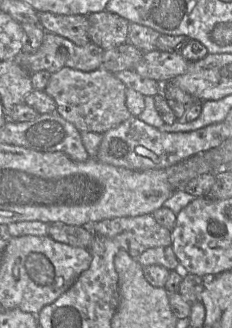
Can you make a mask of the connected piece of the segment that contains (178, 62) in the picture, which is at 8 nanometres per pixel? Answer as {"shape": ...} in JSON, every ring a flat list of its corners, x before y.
{"shape":[[153,50,143,54,134,71,142,77,163,84,184,74,189,64,181,53]]}

